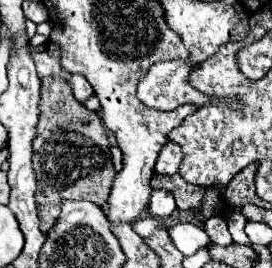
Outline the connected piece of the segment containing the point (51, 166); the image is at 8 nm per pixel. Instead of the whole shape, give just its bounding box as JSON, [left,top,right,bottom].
[34,78,116,232]

